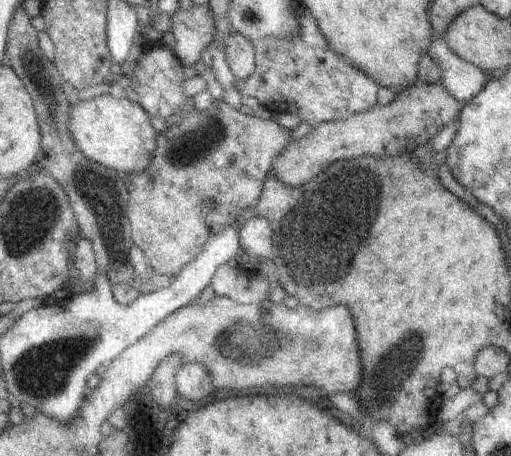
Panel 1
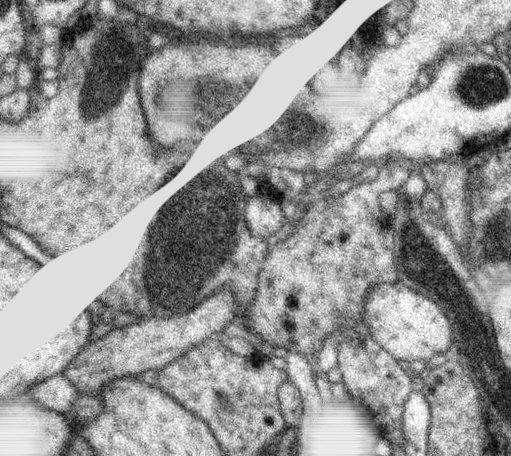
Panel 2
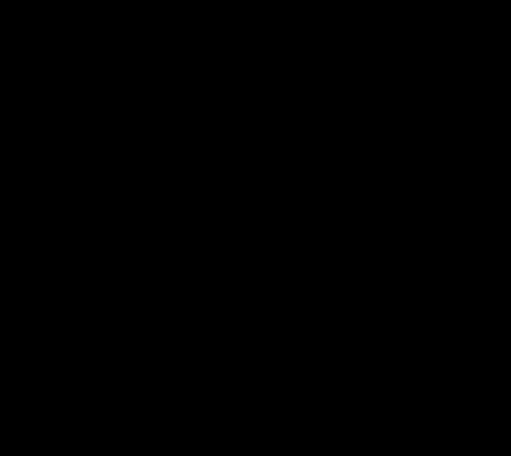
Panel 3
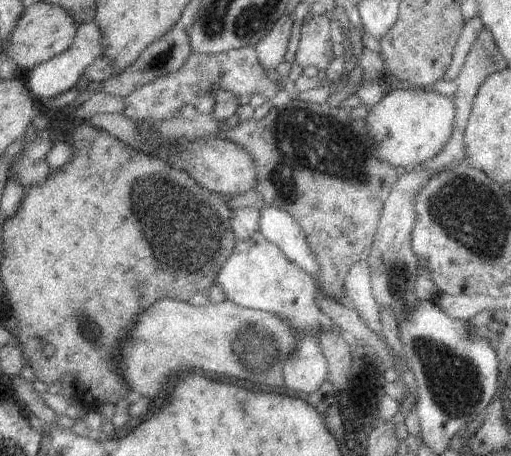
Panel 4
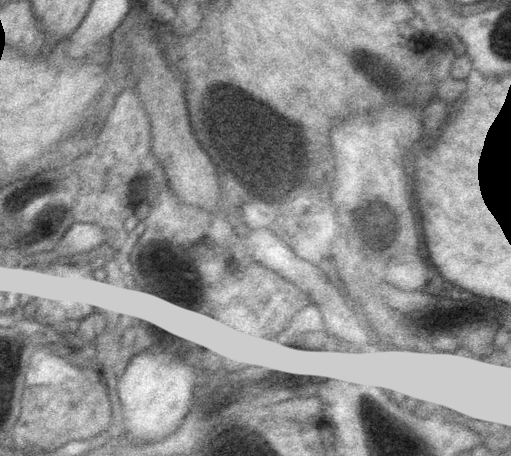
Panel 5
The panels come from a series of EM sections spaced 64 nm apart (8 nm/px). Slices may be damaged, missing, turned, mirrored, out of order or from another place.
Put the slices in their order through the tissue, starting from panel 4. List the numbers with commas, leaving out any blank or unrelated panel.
4, 5, 1, 2

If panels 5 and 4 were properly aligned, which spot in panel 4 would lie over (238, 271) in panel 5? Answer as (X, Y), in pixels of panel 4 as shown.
(308, 208)

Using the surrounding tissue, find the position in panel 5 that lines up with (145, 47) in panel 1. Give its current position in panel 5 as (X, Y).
(73, 351)

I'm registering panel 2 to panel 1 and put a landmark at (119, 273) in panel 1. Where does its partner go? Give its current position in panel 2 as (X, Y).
(399, 185)

